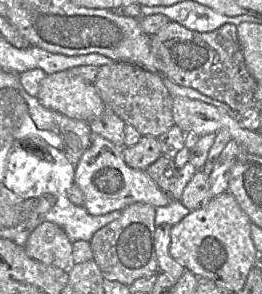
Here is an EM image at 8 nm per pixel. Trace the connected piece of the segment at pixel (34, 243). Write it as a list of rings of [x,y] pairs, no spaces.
[[[52,222],[37,226],[23,245],[28,257],[45,265],[69,270],[73,266],[73,243],[66,233]]]

